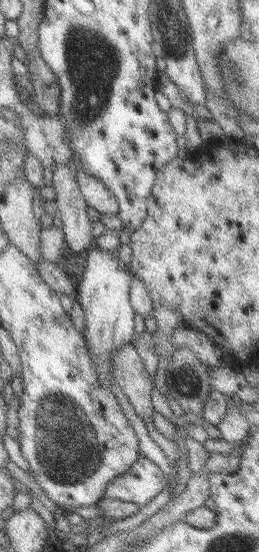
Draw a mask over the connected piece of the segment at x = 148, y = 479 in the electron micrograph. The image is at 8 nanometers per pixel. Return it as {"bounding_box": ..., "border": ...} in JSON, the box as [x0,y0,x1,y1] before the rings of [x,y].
{"bounding_box":[100,455,166,507],"border":[[[139,455],[124,474],[108,483],[100,499],[133,503],[142,507],[166,486],[162,473],[155,463]]]}

